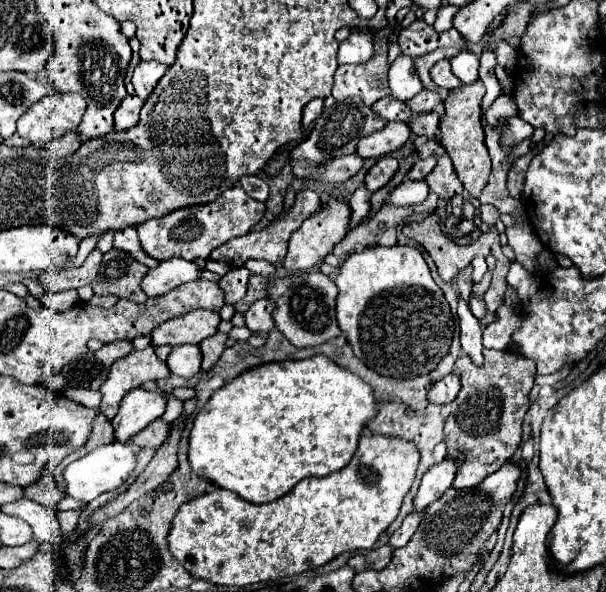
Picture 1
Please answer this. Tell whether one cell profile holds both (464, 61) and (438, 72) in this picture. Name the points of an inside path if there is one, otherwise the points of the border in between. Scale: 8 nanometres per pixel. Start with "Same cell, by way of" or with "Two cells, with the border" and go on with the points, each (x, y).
Two cells, with the border (450, 59), (451, 70), (453, 71), (453, 74), (455, 74), (455, 76), (457, 76), (457, 78), (459, 78), (459, 80), (462, 82), (462, 85)

